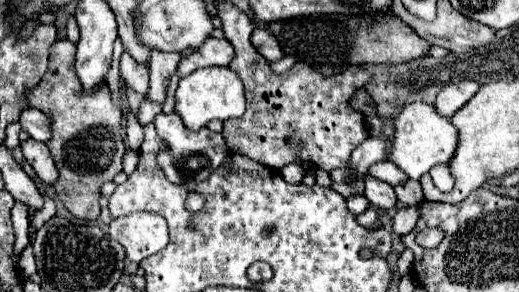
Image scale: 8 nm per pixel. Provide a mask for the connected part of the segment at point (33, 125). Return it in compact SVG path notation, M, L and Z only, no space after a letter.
M37 109L23 111L19 123L31 135L31 139L41 141L41 143L47 143L51 139L51 121Z

